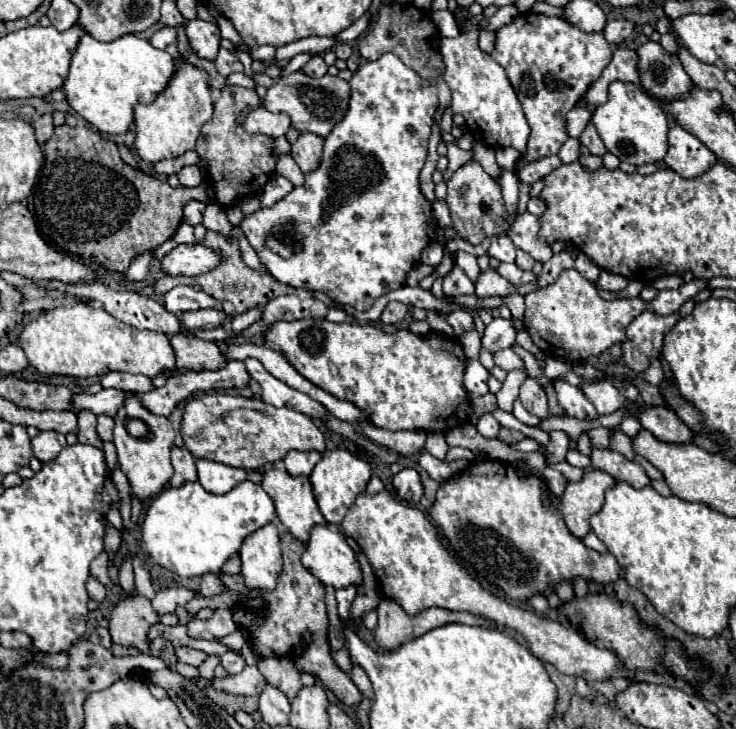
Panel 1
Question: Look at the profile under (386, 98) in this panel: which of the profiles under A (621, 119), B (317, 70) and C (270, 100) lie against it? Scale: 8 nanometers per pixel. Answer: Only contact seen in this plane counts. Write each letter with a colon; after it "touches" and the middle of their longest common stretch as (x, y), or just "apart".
A: apart
B: apart
C: touches (344, 114)

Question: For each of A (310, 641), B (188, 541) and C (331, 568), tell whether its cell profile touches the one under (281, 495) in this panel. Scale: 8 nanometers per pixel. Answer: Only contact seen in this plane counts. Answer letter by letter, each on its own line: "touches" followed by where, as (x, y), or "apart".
A: touches (294, 536)
B: touches (271, 500)
C: touches (311, 529)

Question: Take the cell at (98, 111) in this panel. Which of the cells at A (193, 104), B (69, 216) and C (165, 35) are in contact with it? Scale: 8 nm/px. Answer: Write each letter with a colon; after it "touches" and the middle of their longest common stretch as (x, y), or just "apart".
A: touches (156, 96)
B: touches (94, 128)
C: touches (157, 48)

